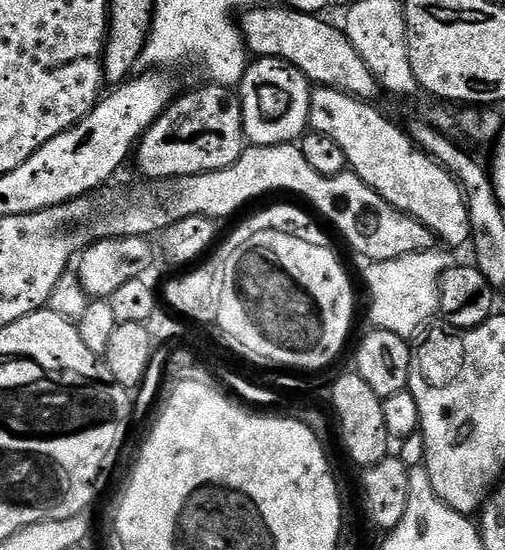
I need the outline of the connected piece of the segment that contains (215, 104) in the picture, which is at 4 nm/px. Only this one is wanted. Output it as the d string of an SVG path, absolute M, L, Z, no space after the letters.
M211 82L205 85L186 93L181 100L173 99L141 137L134 152L134 164L136 160L142 175L168 182L182 176L217 172L238 162L246 147L240 97L231 87Z

